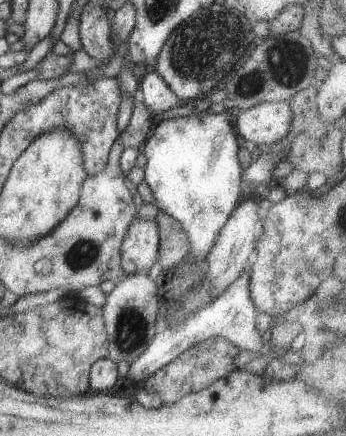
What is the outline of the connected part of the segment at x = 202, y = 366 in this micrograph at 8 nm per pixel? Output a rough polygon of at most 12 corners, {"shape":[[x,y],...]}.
{"shape":[[211,337],[144,380],[172,405],[228,377],[241,351]]}

